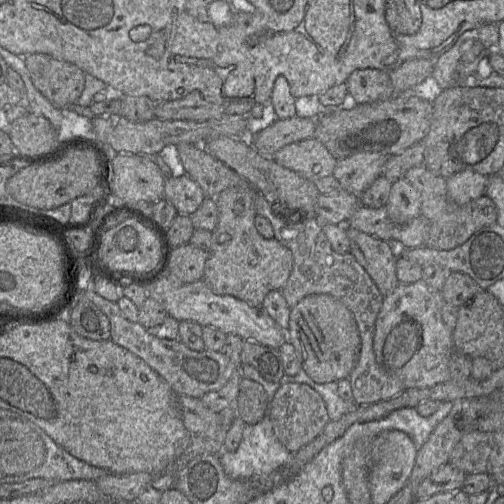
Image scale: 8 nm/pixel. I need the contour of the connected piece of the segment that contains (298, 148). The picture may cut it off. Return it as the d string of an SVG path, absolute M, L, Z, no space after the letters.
M312 137L282 147L272 159L312 182L331 176L337 164L325 146Z

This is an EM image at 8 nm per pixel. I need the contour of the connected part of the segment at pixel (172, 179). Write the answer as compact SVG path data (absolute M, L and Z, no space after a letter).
M177 172L166 177L164 199L175 207L178 214L193 214L205 198L198 183L184 172Z

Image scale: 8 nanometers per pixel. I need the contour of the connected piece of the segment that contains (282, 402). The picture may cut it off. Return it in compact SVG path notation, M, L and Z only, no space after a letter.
M293 382L278 388L269 402L268 416L276 436L290 452L309 444L330 421L321 395L307 384Z

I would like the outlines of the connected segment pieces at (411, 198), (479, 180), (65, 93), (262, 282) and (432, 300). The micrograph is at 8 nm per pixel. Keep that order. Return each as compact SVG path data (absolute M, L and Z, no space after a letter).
M402 178L392 183L384 207L393 223L404 225L420 215L420 205L421 198L418 191Z
M466 170L446 179L448 197L458 205L464 205L485 194L488 177Z
M47 54L24 56L35 88L55 107L65 109L77 102L85 85L85 73L76 65Z
M247 182L222 191L216 198L218 224L212 231L209 258L204 267L202 280L217 295L230 295L252 306L261 307L265 296L273 290L281 290L286 284L292 269L293 255L275 238L265 239L255 227L255 199L257 191Z
M422 279L409 284L399 283L398 286L389 295L384 296L383 304L375 323L373 350L375 353L377 363L382 368L384 368L390 375L399 379L404 384L406 389L433 387L437 384L452 379L450 376L450 359L453 352L453 336L452 329L447 327L442 319L441 310L444 303L445 300L441 293L439 291L434 291L430 289Z

